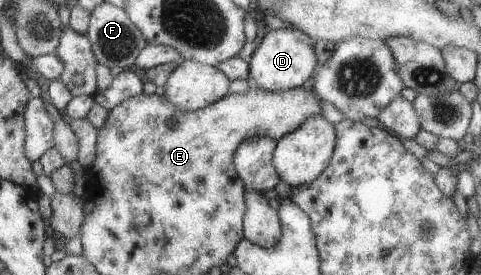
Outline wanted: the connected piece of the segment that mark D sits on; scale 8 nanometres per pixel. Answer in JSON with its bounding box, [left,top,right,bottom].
[249,27,317,92]

